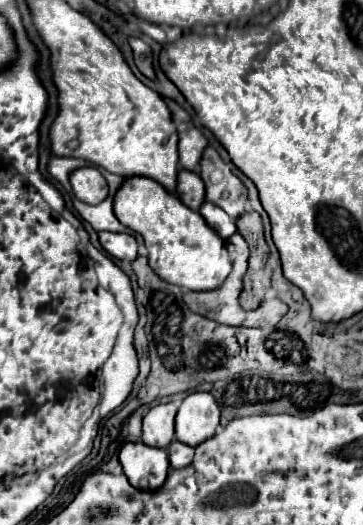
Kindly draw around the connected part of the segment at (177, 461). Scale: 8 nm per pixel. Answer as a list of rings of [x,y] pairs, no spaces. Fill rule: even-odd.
[[[172,440],[168,446],[168,458],[170,458],[170,466],[172,468],[184,468],[192,462],[194,458],[194,448],[186,446],[178,440]]]

